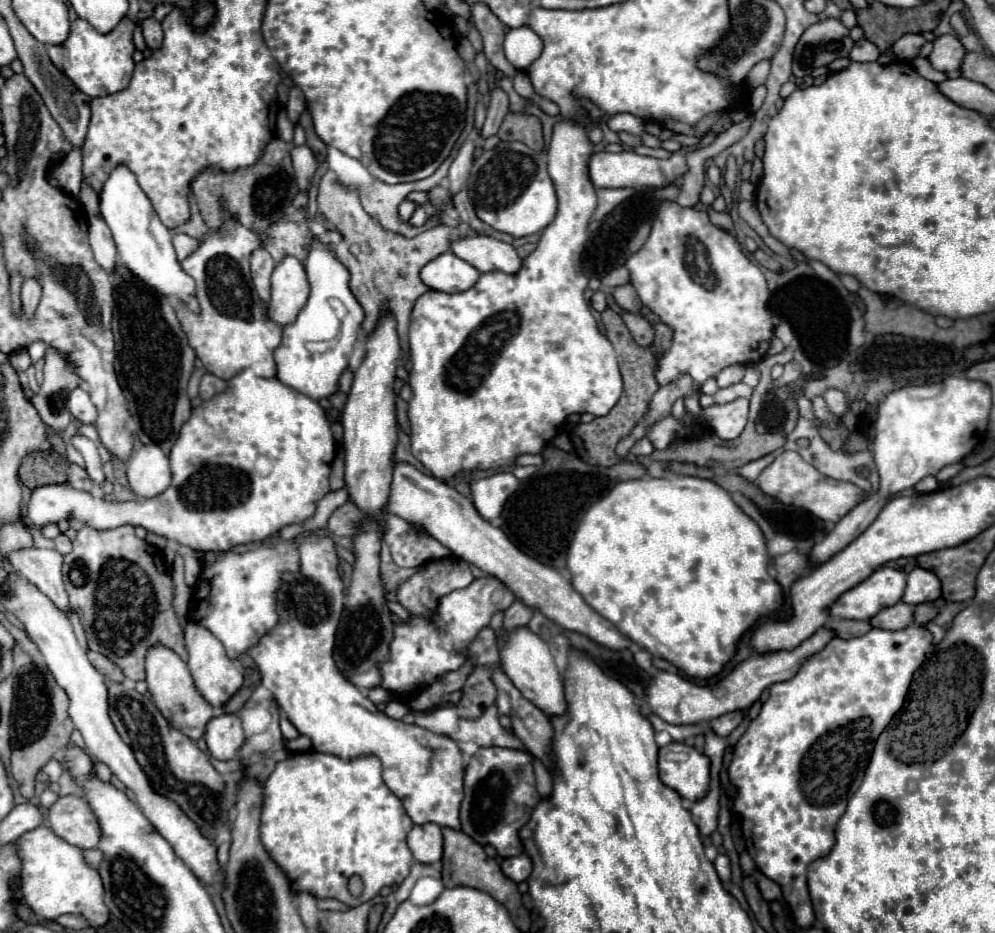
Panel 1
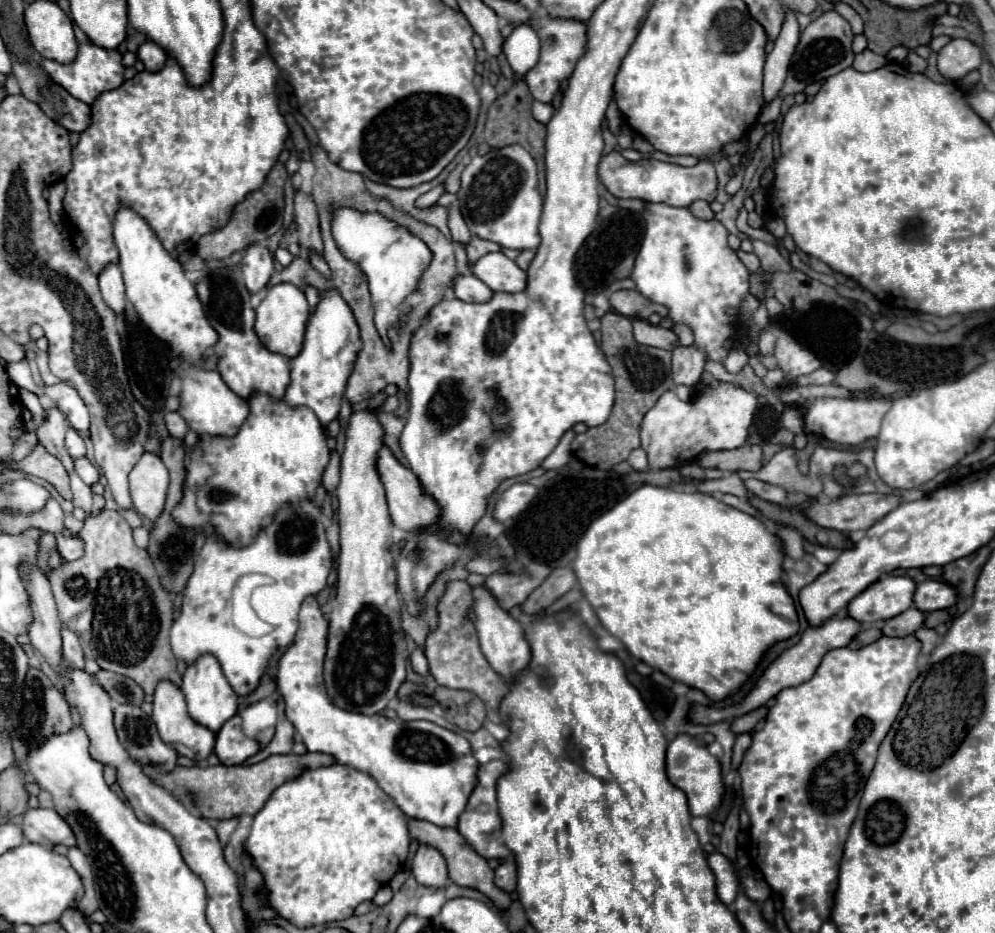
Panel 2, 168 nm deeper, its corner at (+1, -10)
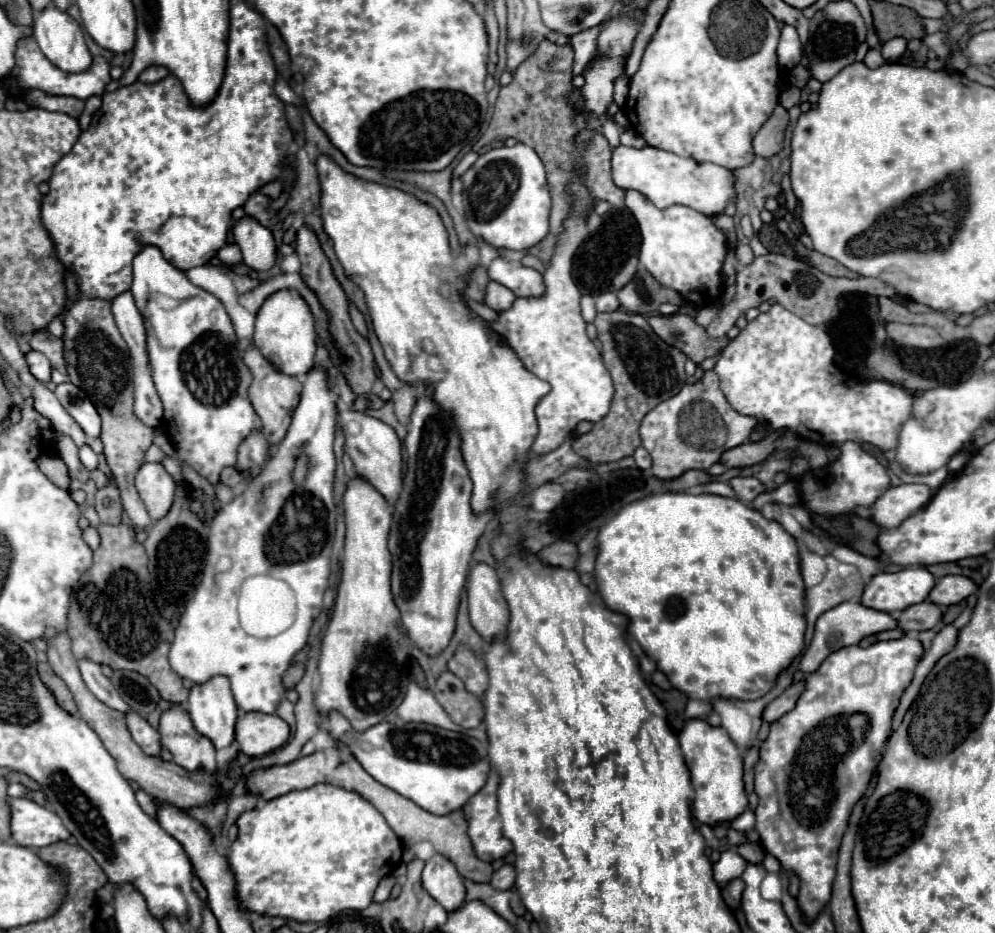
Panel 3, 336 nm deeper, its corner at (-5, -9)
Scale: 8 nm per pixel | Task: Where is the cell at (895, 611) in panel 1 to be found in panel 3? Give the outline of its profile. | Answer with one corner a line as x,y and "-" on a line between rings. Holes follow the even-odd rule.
921,602
915,606
905,608
903,612
897,614
897,622
905,632
911,630
931,630
941,622
943,610
939,606
935,606
933,602

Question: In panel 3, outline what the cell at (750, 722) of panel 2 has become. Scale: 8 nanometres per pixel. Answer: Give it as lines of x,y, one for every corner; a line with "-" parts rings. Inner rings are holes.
799,680
799,682
791,684
779,698
775,698
775,700
765,708
763,720
765,720
765,722
775,722
775,720
779,720
783,714
787,714
789,710
793,710
795,704
797,704
797,700
799,700
799,696
803,694
803,690
805,690
805,680

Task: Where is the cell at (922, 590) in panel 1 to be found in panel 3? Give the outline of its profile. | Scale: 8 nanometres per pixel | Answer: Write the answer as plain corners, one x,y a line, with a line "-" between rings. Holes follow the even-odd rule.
945,576
937,580
935,588
929,594
929,600
939,606
951,606
951,604
959,604
975,590
977,584
967,576

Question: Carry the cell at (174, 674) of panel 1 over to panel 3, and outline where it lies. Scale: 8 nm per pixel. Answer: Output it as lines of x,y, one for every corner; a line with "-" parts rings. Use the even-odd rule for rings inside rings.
175,704
173,708
165,710
159,722
161,746
173,754
173,762
189,772
205,770
213,774
217,770
215,764
215,748
211,740
197,734
189,712

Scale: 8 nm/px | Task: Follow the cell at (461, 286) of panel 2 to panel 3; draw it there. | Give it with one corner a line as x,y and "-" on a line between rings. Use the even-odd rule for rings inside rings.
489,282
487,294
485,294
485,304
489,308
493,308
495,312
503,312
503,310
511,308
511,304
515,302
515,298
517,296
509,288
501,286
499,282

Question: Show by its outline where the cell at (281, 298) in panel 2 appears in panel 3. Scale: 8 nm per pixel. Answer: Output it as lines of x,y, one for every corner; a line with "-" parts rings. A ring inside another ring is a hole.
279,290
273,296
269,296
257,312
253,344
283,374
303,376
313,368
313,358
317,350
315,338
317,334
313,326
313,316
307,302
301,296
295,298
287,290

